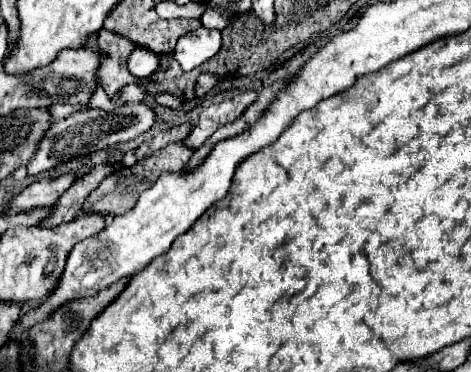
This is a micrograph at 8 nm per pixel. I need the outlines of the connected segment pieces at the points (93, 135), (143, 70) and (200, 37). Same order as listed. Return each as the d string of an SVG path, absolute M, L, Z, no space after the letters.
M122 104L118 108L114 108L112 112L104 112L104 110L86 110L86 112L78 112L66 120L54 122L52 128L46 132L34 160L28 164L28 174L36 176L44 170L50 170L62 162L68 162L72 158L90 154L94 150L100 148L110 148L116 146L120 142L128 142L144 132L148 132L154 126L154 112L144 106L144 104Z
M134 48L134 52L128 58L128 70L136 78L146 78L158 68L158 56L146 48Z
M198 28L194 32L184 34L172 56L178 60L178 64L182 66L184 72L190 72L192 68L204 64L206 60L210 60L212 56L216 56L216 52L220 50L222 42L220 42L220 32L218 30L206 30L206 28Z

